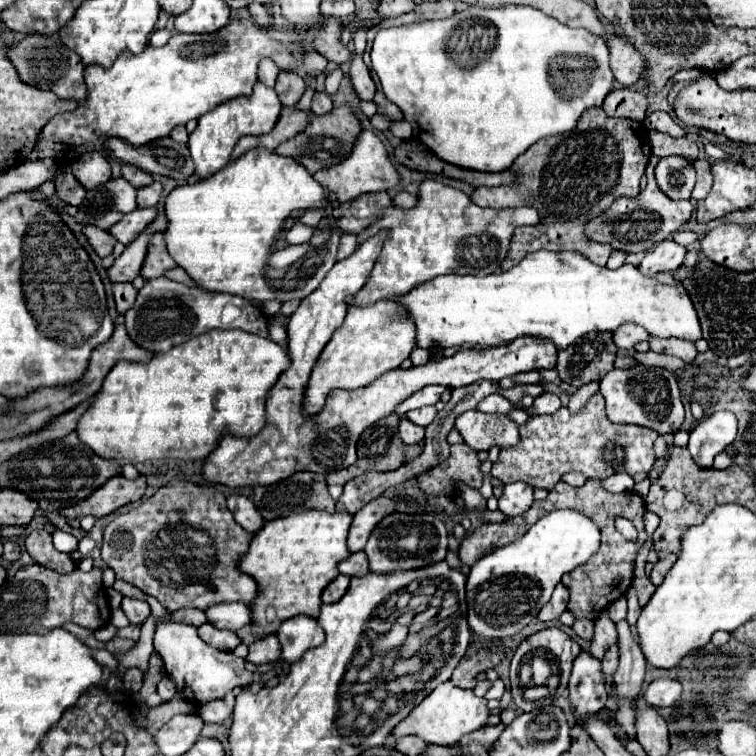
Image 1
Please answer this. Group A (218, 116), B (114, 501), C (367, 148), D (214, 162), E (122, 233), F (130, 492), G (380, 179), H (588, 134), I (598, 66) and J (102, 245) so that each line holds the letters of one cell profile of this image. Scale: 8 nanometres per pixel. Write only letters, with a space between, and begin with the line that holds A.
A D
B F
C G
E
H
I
J

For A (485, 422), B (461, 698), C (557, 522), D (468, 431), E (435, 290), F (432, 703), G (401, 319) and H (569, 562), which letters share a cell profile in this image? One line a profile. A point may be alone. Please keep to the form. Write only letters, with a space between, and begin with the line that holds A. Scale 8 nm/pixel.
A D
B F
C H
E
G

